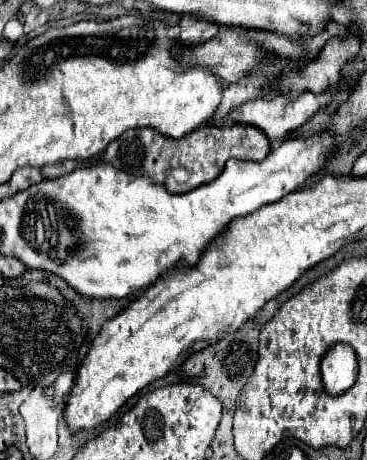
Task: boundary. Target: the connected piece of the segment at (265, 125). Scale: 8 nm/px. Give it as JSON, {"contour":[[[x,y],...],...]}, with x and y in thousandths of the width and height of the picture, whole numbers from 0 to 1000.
{"contour":[[[828,202],[828,211],[812,211],[807,220],[790,220],[779,211],[703,211],[687,215],[643,237],[627,241],[621,250],[621,267],[665,267],[665,272],[687,272],[698,280],[708,280],[730,302],[774,302],[790,285],[801,285],[807,276],[828,272],[877,228],[888,228],[899,220],[899,202],[883,207],[850,207],[850,202]]]}

